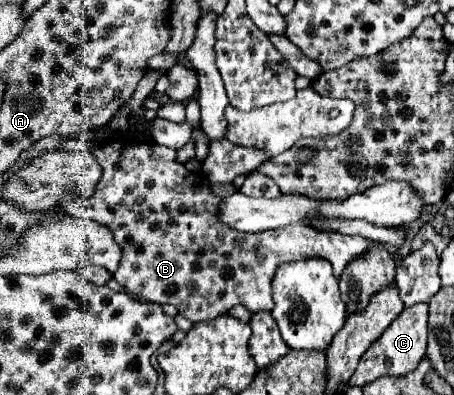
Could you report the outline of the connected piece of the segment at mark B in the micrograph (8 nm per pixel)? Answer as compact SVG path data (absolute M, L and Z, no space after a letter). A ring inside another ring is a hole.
M97 144L93 150L95 160L101 164L103 176L95 186L91 198L85 200L85 208L73 208L75 196L71 192L61 194L63 210L71 216L91 218L99 224L109 226L115 236L115 242L121 246L123 256L113 278L127 288L129 294L139 300L157 302L157 304L173 304L179 314L191 322L203 322L221 312L227 312L235 304L243 304L251 312L271 310L271 280L277 264L321 256L333 264L333 274L339 278L345 264L355 256L369 250L371 242L361 236L345 236L339 232L317 230L309 224L289 224L277 230L265 232L241 232L229 228L219 220L219 204L221 198L213 194L209 180L201 172L189 172L181 162L177 162L177 152L165 148L161 144Z

